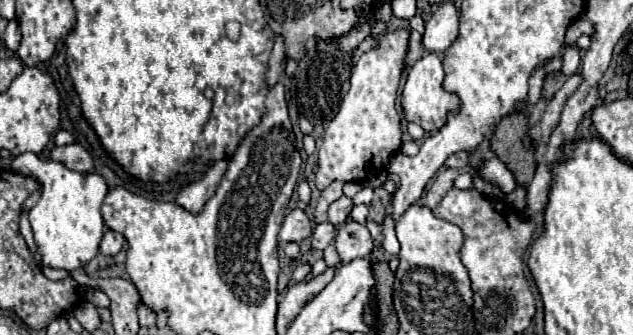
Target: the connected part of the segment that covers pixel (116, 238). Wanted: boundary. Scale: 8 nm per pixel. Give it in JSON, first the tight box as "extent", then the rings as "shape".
{"extent":[101,230,125,256],"shape":[[[107,230],[103,234],[103,240],[101,240],[101,254],[103,256],[115,256],[123,248],[123,242],[125,242],[123,234],[119,234],[115,230]]]}

